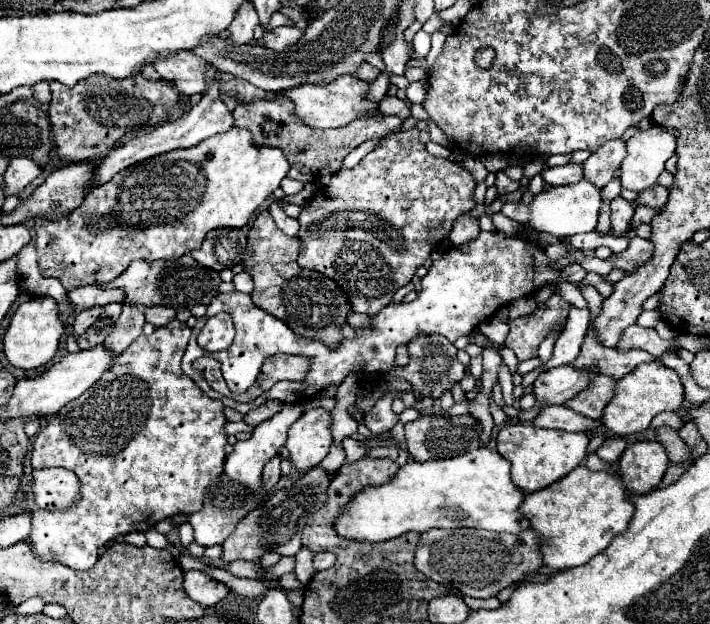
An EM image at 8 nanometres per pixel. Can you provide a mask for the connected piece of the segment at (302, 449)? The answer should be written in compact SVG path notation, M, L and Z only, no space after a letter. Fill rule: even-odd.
M312 408L290 426L286 448L294 468L310 470L324 460L332 444L330 422L330 412L324 408Z

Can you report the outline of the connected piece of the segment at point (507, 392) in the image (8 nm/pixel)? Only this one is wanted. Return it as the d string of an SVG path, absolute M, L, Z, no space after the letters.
M500 364L500 368L498 368L498 382L500 382L500 386L502 386L504 402L510 406L510 404L514 402L514 396L512 396L514 384L512 384L512 374L510 374L510 370L508 370L506 364Z

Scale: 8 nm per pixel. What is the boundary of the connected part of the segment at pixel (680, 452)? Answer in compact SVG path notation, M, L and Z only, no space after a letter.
M660 426L654 430L656 434L656 440L664 446L670 462L674 464L680 464L680 462L692 462L690 460L690 454L688 454L688 448L684 446L682 438L678 436L678 432L674 428L668 428L668 426Z

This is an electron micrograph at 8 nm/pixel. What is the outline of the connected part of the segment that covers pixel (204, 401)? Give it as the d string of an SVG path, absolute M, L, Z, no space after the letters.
M172 320L168 322L168 326L156 328L150 336L138 336L128 350L124 350L122 354L118 354L118 358L114 358L114 364L108 372L102 374L102 378L96 382L96 386L92 386L92 390L86 390L80 398L76 398L76 402L64 406L64 410L60 410L60 414L48 418L48 424L44 424L40 428L40 434L34 440L34 450L32 450L32 468L50 468L50 466L62 466L72 470L78 480L80 480L80 498L66 510L36 510L32 514L32 534L30 534L30 542L32 542L32 550L34 554L38 554L40 558L48 558L48 560L58 560L64 562L66 566L74 568L74 570L90 570L96 564L99 555L98 548L104 546L110 538L116 538L118 534L128 534L128 532L146 532L150 528L154 528L160 520L164 518L172 518L180 512L192 514L196 510L200 510L202 500L204 500L204 490L216 482L216 478L224 472L224 462L222 458L226 458L224 454L224 446L226 446L226 432L224 432L224 404L220 404L218 400L208 398L192 380L186 380L186 374L180 368L180 360L182 354L186 350L190 338L190 328L180 322L180 320Z

